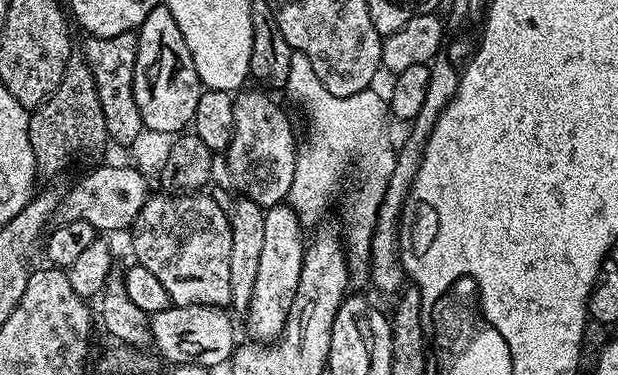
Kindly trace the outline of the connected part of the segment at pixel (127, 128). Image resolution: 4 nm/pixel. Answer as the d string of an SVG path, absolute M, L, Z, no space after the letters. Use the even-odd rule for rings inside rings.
M129 32L112 37L88 36L86 40L87 66L93 71L93 79L97 83L101 111L105 111L107 136L121 146L131 145L144 130L141 111L137 111L137 99L133 95L133 71L137 63L139 38L134 32Z

